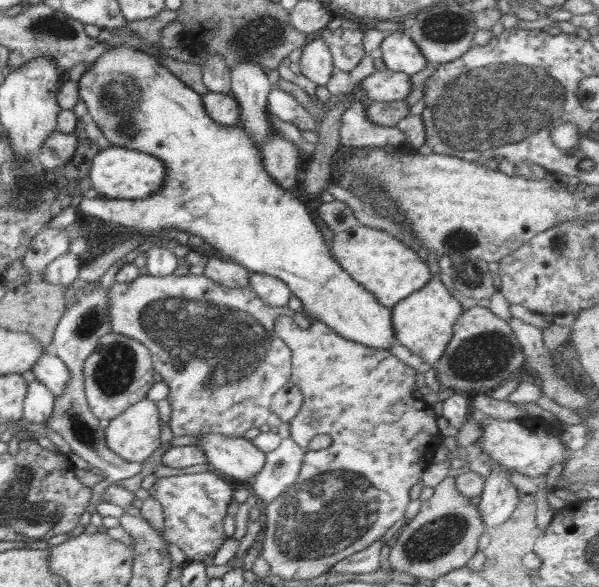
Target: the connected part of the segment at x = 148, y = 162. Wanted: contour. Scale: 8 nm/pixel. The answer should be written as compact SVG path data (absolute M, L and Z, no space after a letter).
M111 146L102 149L93 159L89 178L93 190L112 199L147 199L161 191L167 168L161 160L140 151Z

